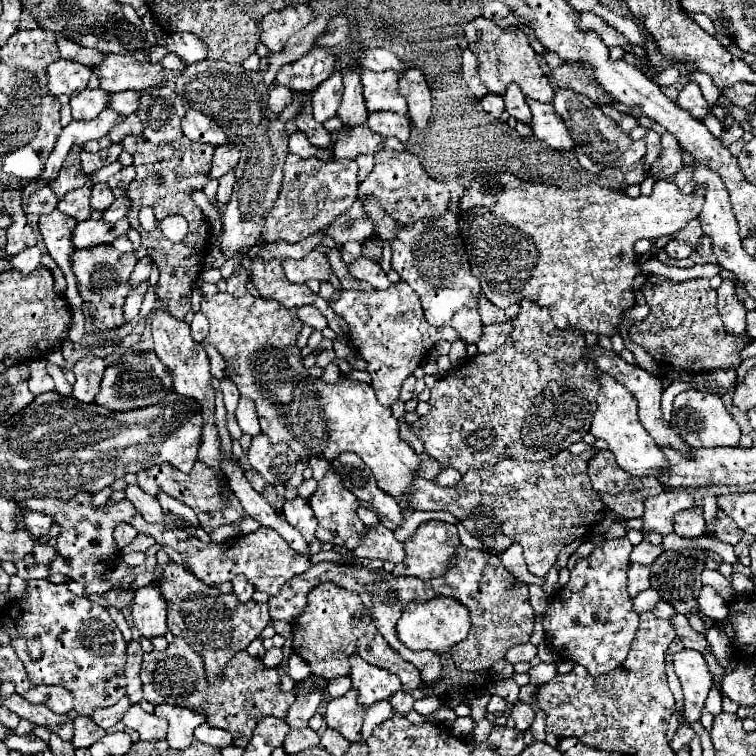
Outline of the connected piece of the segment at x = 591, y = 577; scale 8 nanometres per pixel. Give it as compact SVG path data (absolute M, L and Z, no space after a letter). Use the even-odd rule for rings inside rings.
M627 536L607 540L601 546L595 546L587 558L577 560L575 568L571 570L571 580L551 596L551 604L543 616L543 630L547 642L563 658L569 658L575 664L585 666L591 676L599 676L615 670L627 658L629 644L639 628L639 616L635 614L631 596L627 594L627 566L629 566L631 550L633 544L627 540Z

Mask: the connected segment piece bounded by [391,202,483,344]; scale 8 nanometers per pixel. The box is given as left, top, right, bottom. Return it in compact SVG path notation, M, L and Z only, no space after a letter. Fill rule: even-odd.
M455 202L439 216L421 218L411 226L397 226L395 240L391 242L391 268L419 294L429 324L453 326L467 344L479 340L483 324L475 302L481 294L481 286L471 274Z

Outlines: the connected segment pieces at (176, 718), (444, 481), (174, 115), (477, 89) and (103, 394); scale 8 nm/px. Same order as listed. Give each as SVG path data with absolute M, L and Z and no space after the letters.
M159 704L155 706L155 714L159 718L169 720L167 730L167 742L175 750L185 750L193 740L193 730L205 722L205 716L193 710L185 710L183 706L171 706L171 704Z
M444 468L435 479L437 484L442 487L453 487L461 480L461 474L453 468Z
M165 84L141 94L141 106L135 114L143 118L143 136L153 144L161 144L179 140L183 136L181 120L185 118L185 112L183 100L171 86Z
M463 50L463 72L461 74L463 74L465 84L471 88L471 92L479 100L489 96L489 90L483 86L483 82L479 80L479 74L477 74L477 58L469 50Z
M153 352L125 354L121 358L121 364L113 364L105 370L105 376L101 382L101 392L97 394L95 404L125 412L125 410L151 406L151 404L163 400L171 390L173 390L171 376L167 374L167 368L159 362L159 358Z

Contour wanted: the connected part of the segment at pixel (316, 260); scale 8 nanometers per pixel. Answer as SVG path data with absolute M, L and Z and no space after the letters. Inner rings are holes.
M313 250L307 254L303 260L287 260L283 262L285 276L289 282L307 282L307 280L319 280L319 282L329 282L333 268L327 260L325 254L319 250Z

